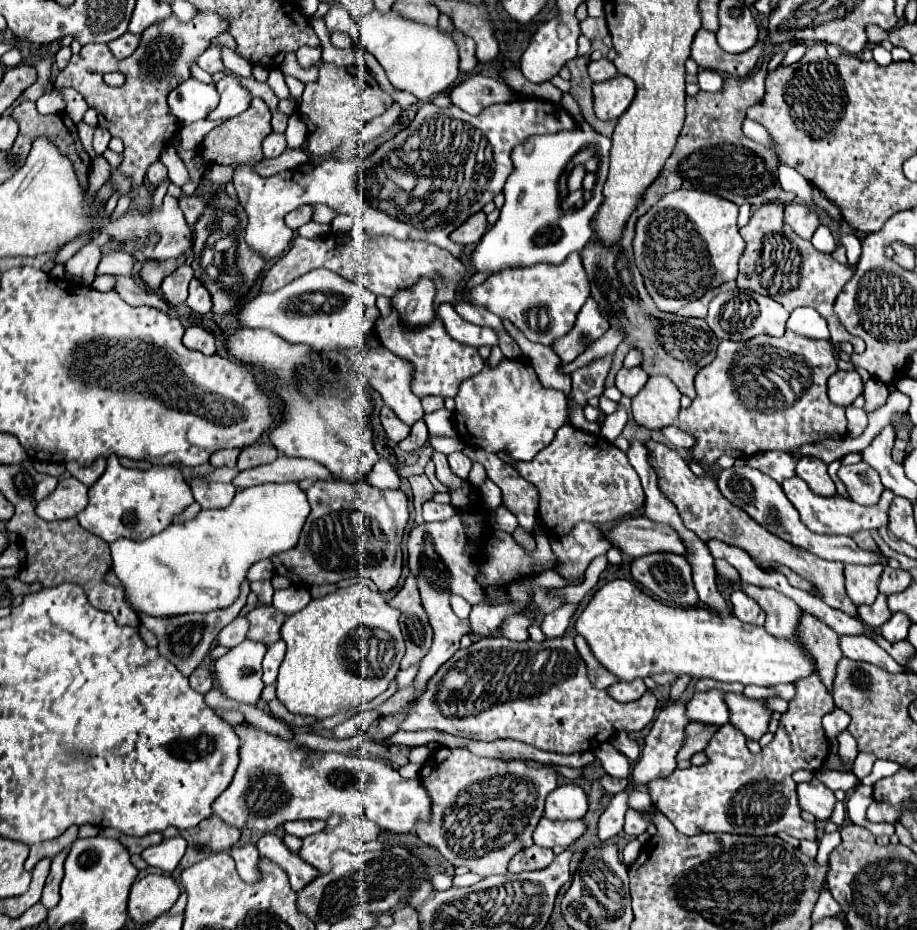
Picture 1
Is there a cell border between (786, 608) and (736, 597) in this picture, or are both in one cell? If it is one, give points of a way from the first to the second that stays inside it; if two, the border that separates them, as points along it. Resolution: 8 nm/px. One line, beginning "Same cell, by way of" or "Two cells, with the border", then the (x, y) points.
Two cells, with the border (740, 586), (741, 590), (748, 597), (755, 599), (758, 605), (766, 612), (764, 626)

